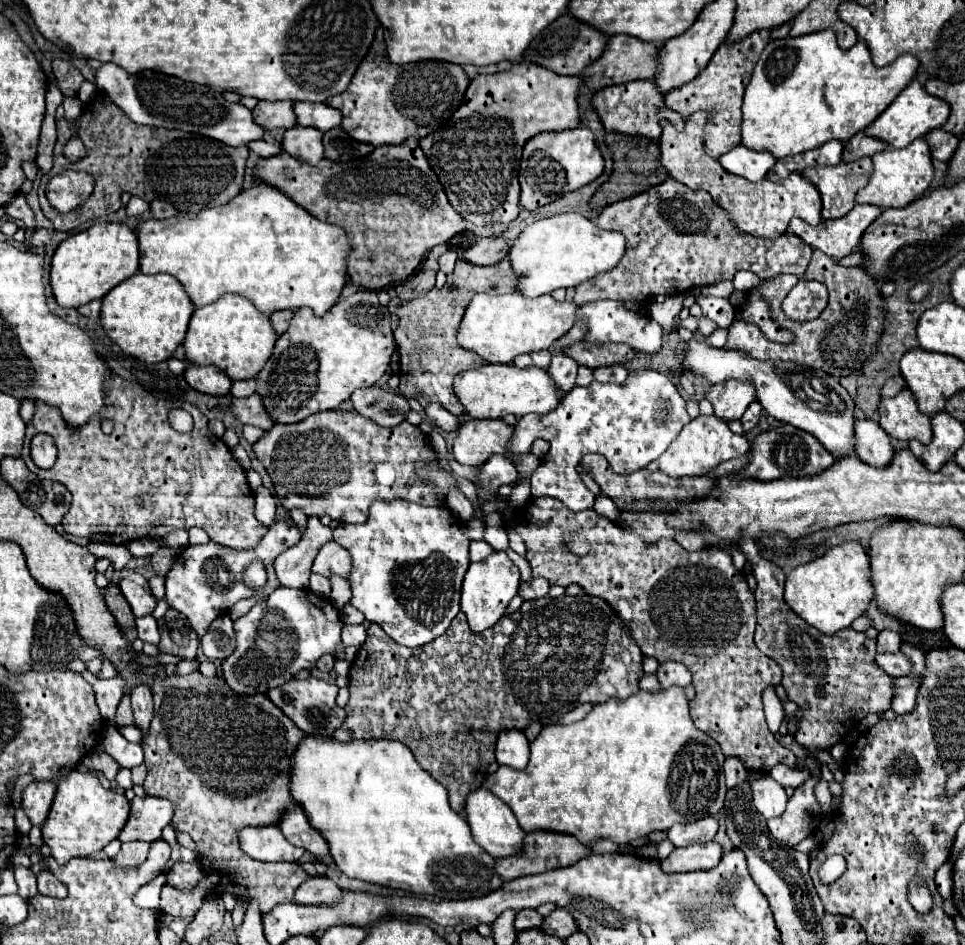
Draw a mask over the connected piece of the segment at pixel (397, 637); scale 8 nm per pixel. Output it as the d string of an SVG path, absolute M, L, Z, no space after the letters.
M377 500L365 524L339 524L333 530L333 540L349 550L353 558L351 606L363 612L369 622L379 624L397 644L417 648L433 642L459 614L461 582L469 568L469 540L463 536L463 526L449 508L425 508L407 500Z

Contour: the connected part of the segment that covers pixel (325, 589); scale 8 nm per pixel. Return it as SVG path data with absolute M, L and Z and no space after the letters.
M311 574L311 584L309 584L309 590L315 592L317 596L329 596L331 594L331 582L329 578L325 576L317 576L317 574Z

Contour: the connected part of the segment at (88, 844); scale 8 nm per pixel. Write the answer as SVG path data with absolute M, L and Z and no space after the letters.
M73 770L59 780L51 812L41 828L43 842L59 864L67 864L71 858L91 856L93 852L103 850L111 840L119 836L127 818L129 800L123 794L105 790L91 772L81 774Z

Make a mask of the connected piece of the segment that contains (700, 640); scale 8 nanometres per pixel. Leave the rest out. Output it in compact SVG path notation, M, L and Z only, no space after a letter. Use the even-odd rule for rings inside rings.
M535 498L525 506L513 510L507 520L523 538L527 546L527 562L531 566L533 578L541 576L549 584L581 586L589 596L603 598L621 620L631 630L635 644L641 648L643 656L663 662L683 662L693 674L695 698L691 702L691 718L699 730L711 736L723 750L725 758L737 756L747 770L769 772L777 764L795 766L797 758L791 750L783 748L775 736L769 732L761 694L767 686L777 686L783 672L775 660L757 650L753 642L755 630L755 596L747 586L743 572L733 568L731 556L721 548L705 548L689 552L681 548L675 540L659 540L657 544L643 544L633 532L627 532L613 524L609 518L597 514L593 508L573 512L553 498ZM563 534L581 534L591 542L591 552L583 558L573 556L565 544Z

